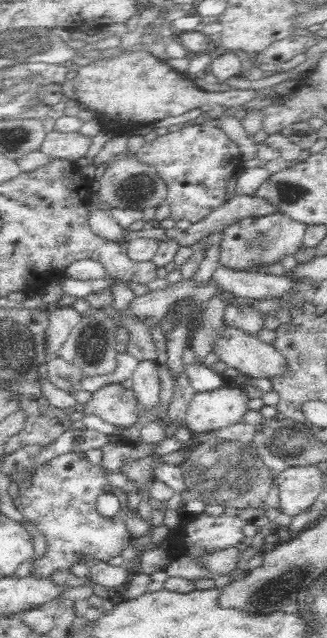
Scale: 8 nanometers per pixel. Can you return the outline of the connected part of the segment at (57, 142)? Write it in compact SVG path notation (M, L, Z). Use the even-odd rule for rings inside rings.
M53 129L45 135L40 149L51 159L77 163L80 159L86 158L90 145L90 136L84 136L80 132L62 133Z

